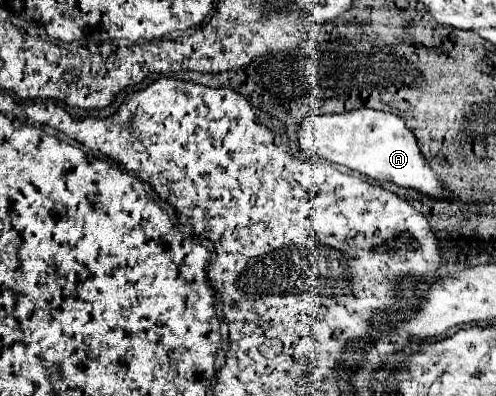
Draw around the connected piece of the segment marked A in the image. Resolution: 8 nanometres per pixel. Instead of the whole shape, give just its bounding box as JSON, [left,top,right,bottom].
[297,108,449,196]

